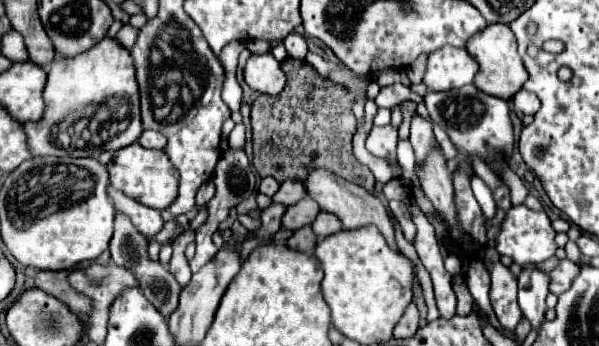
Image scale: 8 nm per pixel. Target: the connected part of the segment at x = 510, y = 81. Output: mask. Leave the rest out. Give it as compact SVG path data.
M508 24L486 26L482 32L474 34L466 42L466 50L480 66L478 74L474 76L474 86L480 88L482 92L490 94L490 96L510 100L522 88L522 84L528 80L528 72L522 64L522 58L516 52L516 36L514 36L514 32L510 30Z

